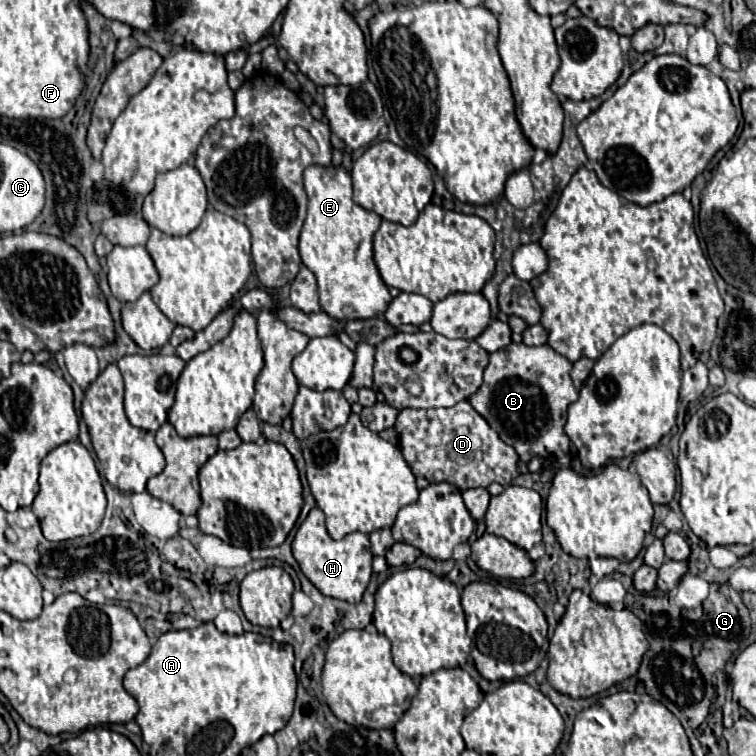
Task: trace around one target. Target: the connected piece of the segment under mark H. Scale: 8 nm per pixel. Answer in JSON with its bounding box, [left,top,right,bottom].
[292,507,372,603]

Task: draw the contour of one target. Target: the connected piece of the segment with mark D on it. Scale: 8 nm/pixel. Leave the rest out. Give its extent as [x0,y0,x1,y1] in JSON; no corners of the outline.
[394,401,518,491]

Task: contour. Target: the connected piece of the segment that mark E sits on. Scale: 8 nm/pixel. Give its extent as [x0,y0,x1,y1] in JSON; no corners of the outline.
[300,165,392,321]

